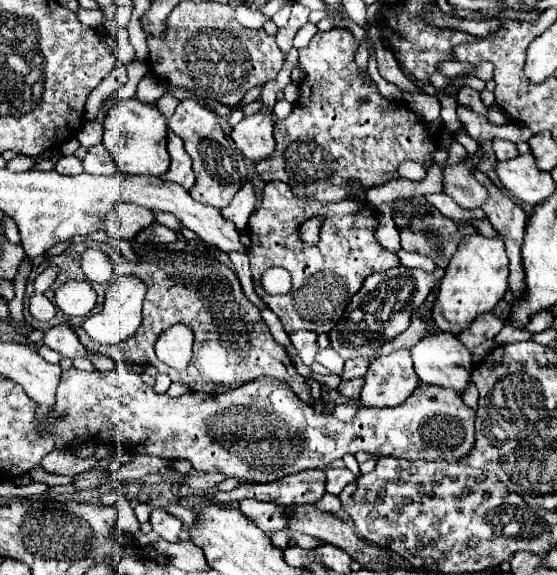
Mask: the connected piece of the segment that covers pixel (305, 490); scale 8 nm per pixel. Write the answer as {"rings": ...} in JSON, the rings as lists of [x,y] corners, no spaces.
{"rings":[[[304,470],[302,474],[292,474],[268,484],[244,484],[232,492],[222,492],[228,496],[238,494],[238,500],[256,498],[256,500],[276,500],[282,506],[306,506],[314,504],[324,496],[324,472],[322,470]]]}

